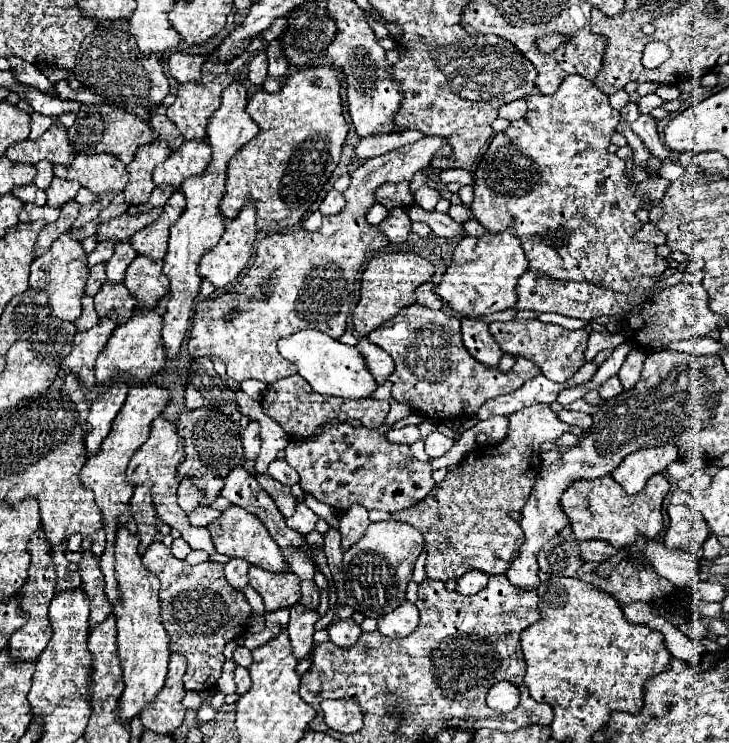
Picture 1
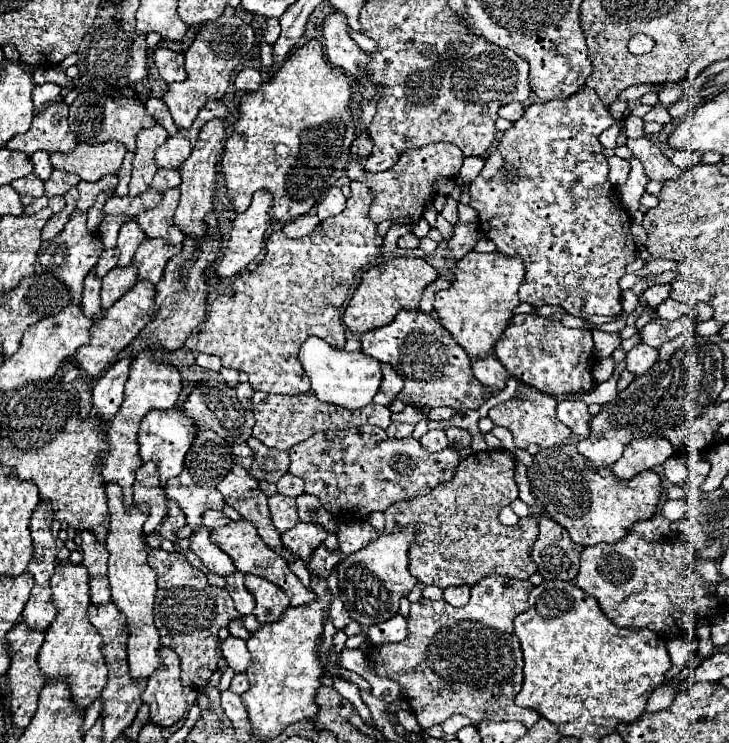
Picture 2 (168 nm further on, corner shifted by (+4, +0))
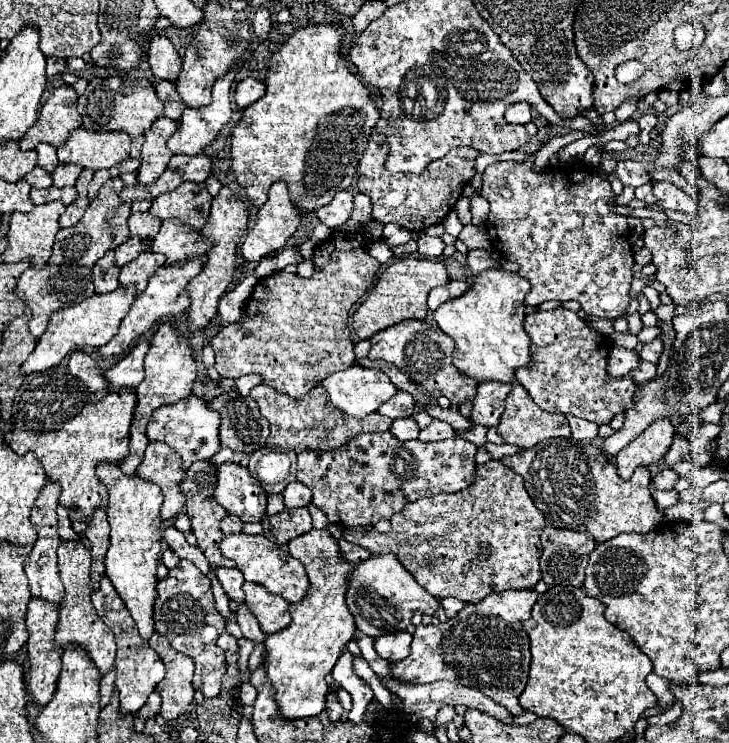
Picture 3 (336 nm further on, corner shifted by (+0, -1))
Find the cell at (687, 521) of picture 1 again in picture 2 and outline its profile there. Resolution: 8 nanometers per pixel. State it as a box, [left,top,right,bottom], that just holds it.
[661,499,687,521]

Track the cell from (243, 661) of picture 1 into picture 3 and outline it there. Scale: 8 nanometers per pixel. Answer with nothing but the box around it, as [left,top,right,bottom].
[217,632,239,652]

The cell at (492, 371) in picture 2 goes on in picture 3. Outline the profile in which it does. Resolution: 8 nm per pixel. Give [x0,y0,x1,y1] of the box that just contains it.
[469,384,513,428]

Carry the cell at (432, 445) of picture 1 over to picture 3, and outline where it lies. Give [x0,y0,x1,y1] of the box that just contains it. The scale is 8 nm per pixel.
[419,420,455,442]

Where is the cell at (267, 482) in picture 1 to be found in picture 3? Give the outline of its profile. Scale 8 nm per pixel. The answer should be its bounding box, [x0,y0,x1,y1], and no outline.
[271,508,311,548]

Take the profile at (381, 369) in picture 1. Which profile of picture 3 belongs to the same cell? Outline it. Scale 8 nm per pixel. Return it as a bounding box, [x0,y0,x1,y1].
[377,392,415,420]

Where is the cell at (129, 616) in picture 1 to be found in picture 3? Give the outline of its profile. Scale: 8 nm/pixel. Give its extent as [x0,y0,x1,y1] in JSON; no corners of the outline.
[97,460,163,640]

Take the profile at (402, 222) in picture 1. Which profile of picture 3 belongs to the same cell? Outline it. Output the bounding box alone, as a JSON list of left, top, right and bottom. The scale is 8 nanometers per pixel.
[417,234,445,258]

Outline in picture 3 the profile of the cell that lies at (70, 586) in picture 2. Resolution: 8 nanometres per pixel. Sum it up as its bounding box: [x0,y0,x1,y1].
[55,534,115,672]

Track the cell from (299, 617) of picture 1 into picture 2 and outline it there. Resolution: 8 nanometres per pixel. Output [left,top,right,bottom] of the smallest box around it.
[211,519,315,607]

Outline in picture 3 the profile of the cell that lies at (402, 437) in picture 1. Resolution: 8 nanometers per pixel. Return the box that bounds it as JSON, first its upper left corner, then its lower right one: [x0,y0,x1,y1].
[391,418,419,440]

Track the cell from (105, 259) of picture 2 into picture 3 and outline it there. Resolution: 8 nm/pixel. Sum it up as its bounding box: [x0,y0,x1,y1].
[115,236,151,266]

